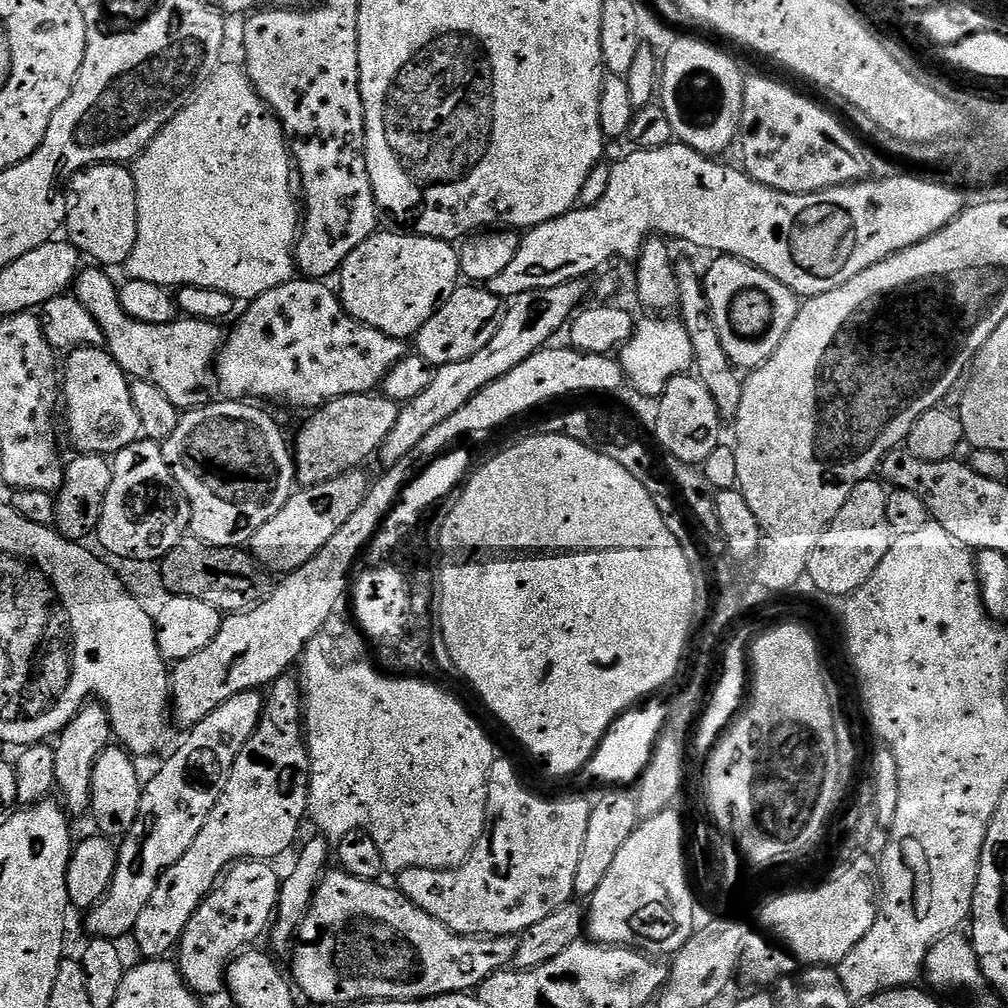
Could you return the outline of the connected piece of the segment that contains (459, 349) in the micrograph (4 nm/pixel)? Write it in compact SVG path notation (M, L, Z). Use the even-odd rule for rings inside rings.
M457 286L450 298L441 304L440 309L418 330L414 337L415 355L421 356L427 364L439 366L450 362L462 362L462 358L474 358L506 318L508 309L501 296L490 294L484 286Z

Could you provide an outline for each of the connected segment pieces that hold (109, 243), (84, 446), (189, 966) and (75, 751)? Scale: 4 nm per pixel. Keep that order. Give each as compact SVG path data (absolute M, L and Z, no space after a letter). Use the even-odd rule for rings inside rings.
M115 162L83 168L79 174L72 177L70 192L74 199L68 209L67 239L87 259L88 256L92 259L89 261L97 265L127 265L134 250L134 242L138 238L136 183L131 171L125 165Z
M73 348L62 364L62 396L68 400L68 436L80 454L111 457L141 439L130 377L104 348Z
M237 860L213 888L212 893L201 902L198 910L186 922L186 930L180 936L180 942L174 952L174 963L180 969L182 978L191 992L197 997L212 996L215 992L223 993L226 988L228 965L241 955L260 935L269 931L280 903L281 873L272 869L273 865L266 860Z
M85 702L78 710L78 714L61 730L54 747L54 774L56 788L63 807L69 813L87 813L92 807L92 778L94 776L94 762L113 743L114 733L108 722L108 712L99 702Z

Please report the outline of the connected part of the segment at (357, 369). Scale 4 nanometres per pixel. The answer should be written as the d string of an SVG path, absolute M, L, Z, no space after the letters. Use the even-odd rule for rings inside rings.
M293 278L287 280L282 286L274 286L274 290L266 290L266 294L256 297L247 305L248 308L244 312L244 317L233 326L232 332L227 333L224 347L220 349L220 355L217 356L214 365L214 380L225 397L228 398L256 398L252 396L261 396L264 400L281 400L284 404L293 404L296 408L308 408L307 410L315 410L323 408L325 404L332 400L337 400L343 396L353 396L354 394L362 394L363 392L375 393L377 389L384 383L384 379L390 374L390 370L394 370L396 365L404 359L406 355L405 341L396 340L392 336L382 334L382 330L374 330L370 326L360 324L344 309L340 302L340 297L335 291L332 292L327 288L327 283L313 280L311 278Z

